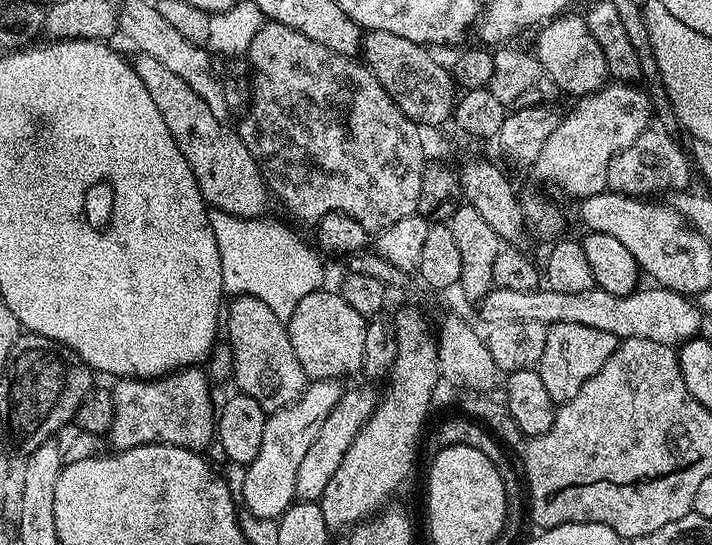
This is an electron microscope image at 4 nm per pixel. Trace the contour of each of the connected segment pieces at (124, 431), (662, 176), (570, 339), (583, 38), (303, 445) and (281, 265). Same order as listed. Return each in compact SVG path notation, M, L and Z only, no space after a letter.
M203 367L180 368L155 380L120 378L111 385L113 449L137 448L143 444L169 444L200 452L213 443L217 409L212 409L213 381Z
M649 130L630 142L630 146L626 146L626 150L622 150L610 162L607 187L628 197L652 198L655 192L664 194L669 190L687 189L691 176L694 176L694 172L685 149L683 152L666 133Z
M558 322L548 325L546 334L546 350L542 350L542 358L538 371L550 398L558 406L566 403L602 366L610 354L614 354L618 338L614 334L606 334L602 330L594 330L594 326L578 326L578 322Z
M562 14L539 29L534 55L561 93L569 92L572 98L579 98L600 91L610 77L602 46L598 46L594 34L590 34L587 19L583 15L572 15Z
M339 379L311 381L296 401L268 416L266 430L262 430L262 447L258 458L246 466L245 486L241 492L243 507L245 504L253 517L276 520L296 500L298 466L302 466L310 442L318 438L322 422L326 422L330 410L340 401L340 384Z
M215 210L209 211L208 217L214 230L214 242L218 242L225 293L233 297L252 295L287 322L294 314L294 306L298 306L306 294L314 294L325 287L321 253L311 243L299 240L284 225L269 218L251 220Z

